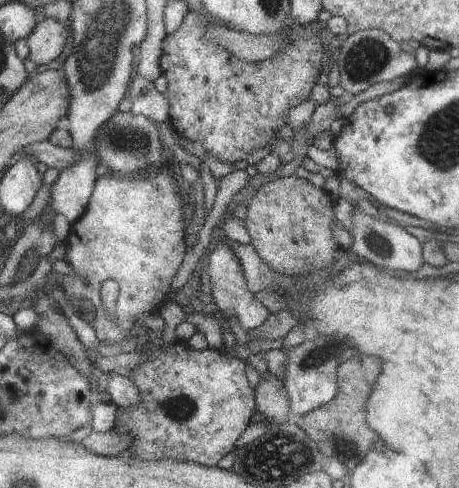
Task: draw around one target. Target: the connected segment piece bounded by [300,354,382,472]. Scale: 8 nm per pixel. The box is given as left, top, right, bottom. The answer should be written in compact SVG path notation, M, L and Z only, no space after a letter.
M354 354L345 362L341 362L335 374L338 388L334 398L300 418L300 426L317 444L318 450L326 457L338 456L350 472L362 462L368 451L375 450L374 443L378 440L377 434L367 423L365 406L372 384L380 374L380 368L382 368L380 358L364 354Z

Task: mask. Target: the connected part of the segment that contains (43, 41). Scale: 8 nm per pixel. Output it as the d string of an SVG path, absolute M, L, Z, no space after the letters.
M45 18L25 40L30 51L30 60L38 66L56 60L62 54L66 40L70 40L68 30L62 24Z

